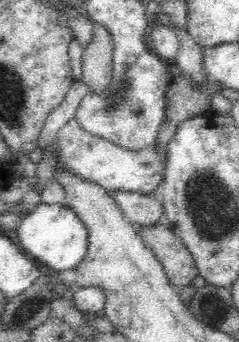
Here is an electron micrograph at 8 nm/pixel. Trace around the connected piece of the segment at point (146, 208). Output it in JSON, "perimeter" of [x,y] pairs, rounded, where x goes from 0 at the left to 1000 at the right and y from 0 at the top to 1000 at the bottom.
{"perimeter":[[[473,556],[460,567],[515,617],[515,632],[552,655],[632,661],[632,655],[686,646],[686,605],[678,588],[657,585],[657,567],[527,556]]]}

